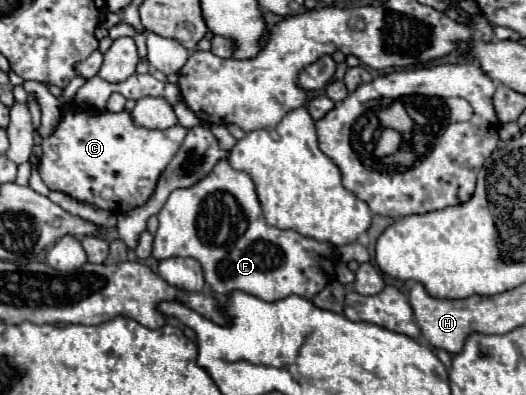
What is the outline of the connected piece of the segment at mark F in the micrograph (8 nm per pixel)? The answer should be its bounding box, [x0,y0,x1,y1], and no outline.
[153,158,335,302]

